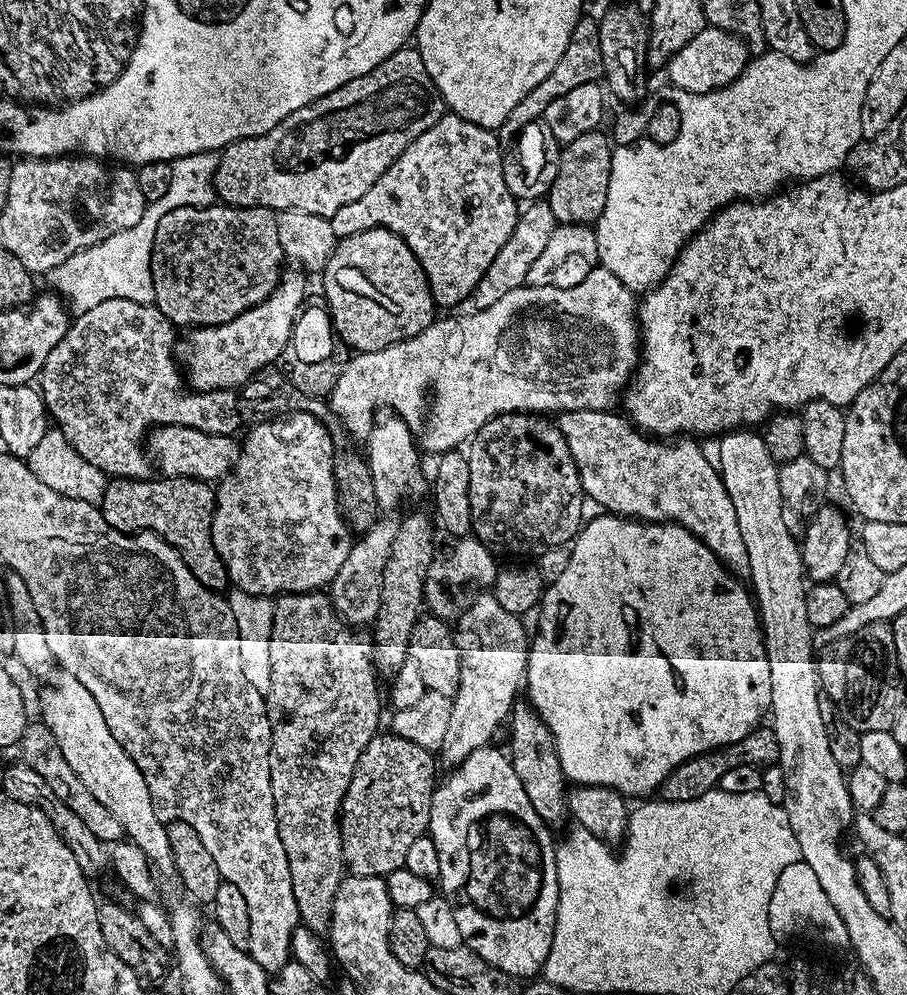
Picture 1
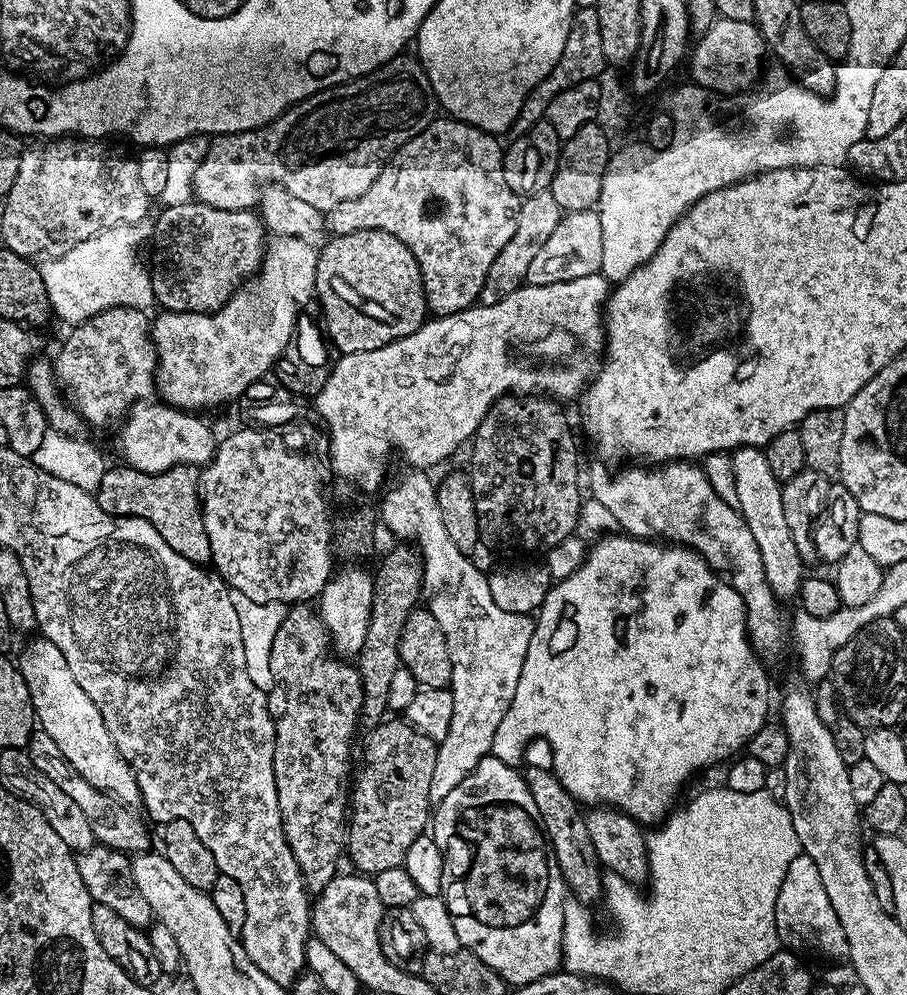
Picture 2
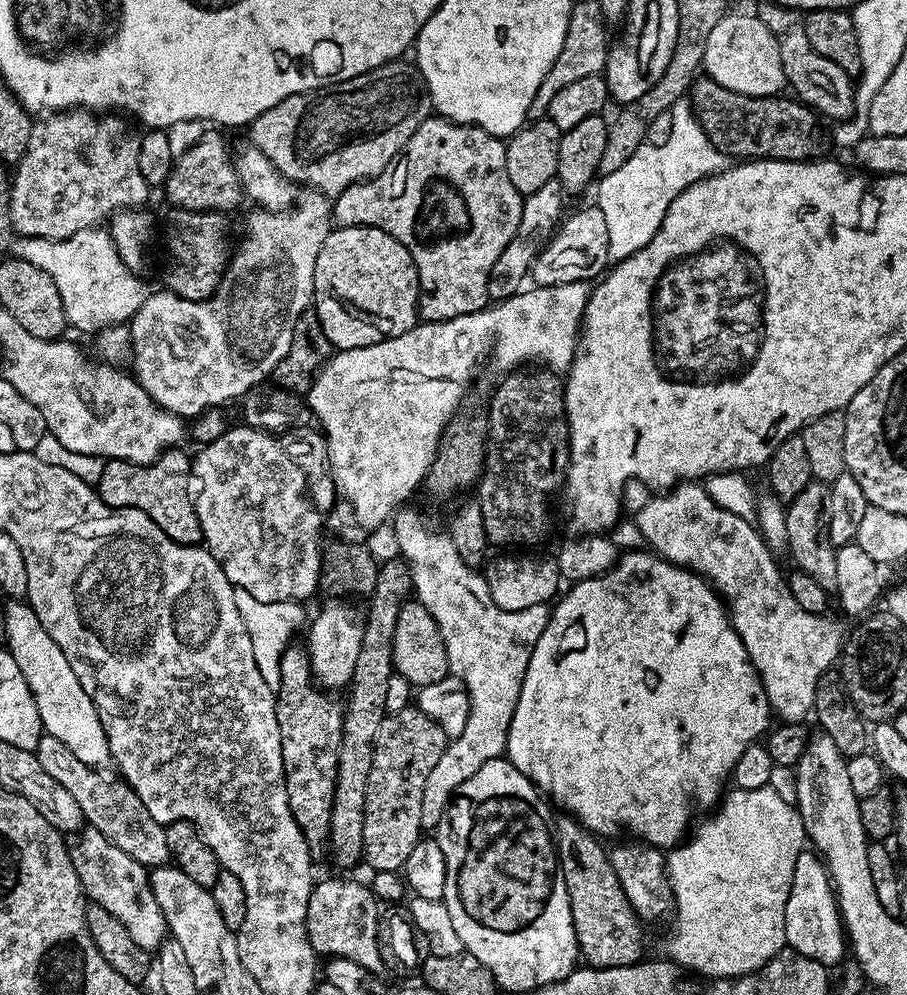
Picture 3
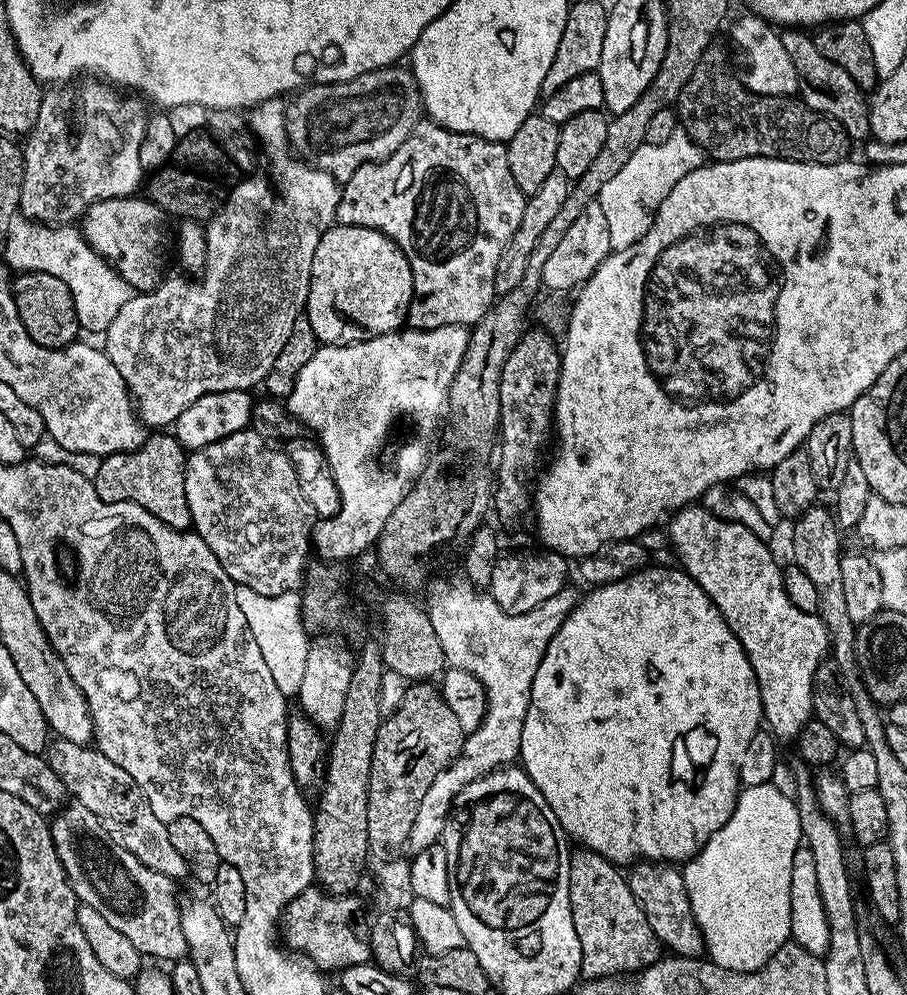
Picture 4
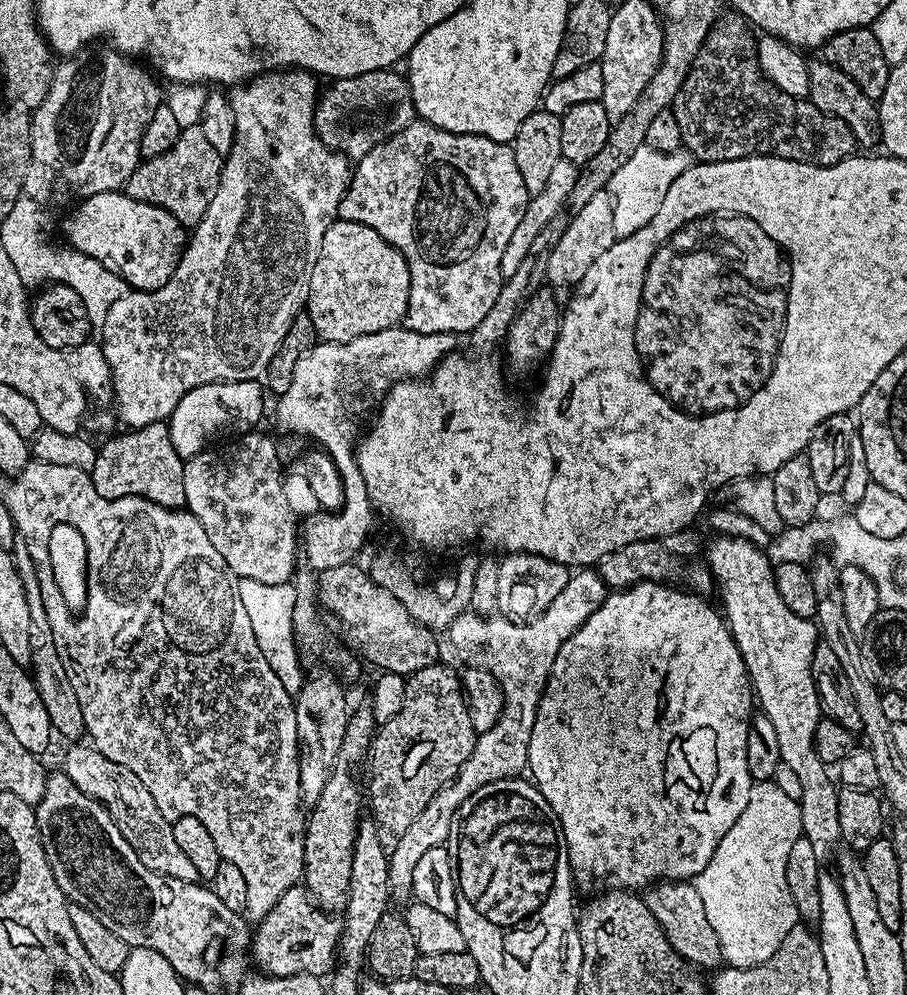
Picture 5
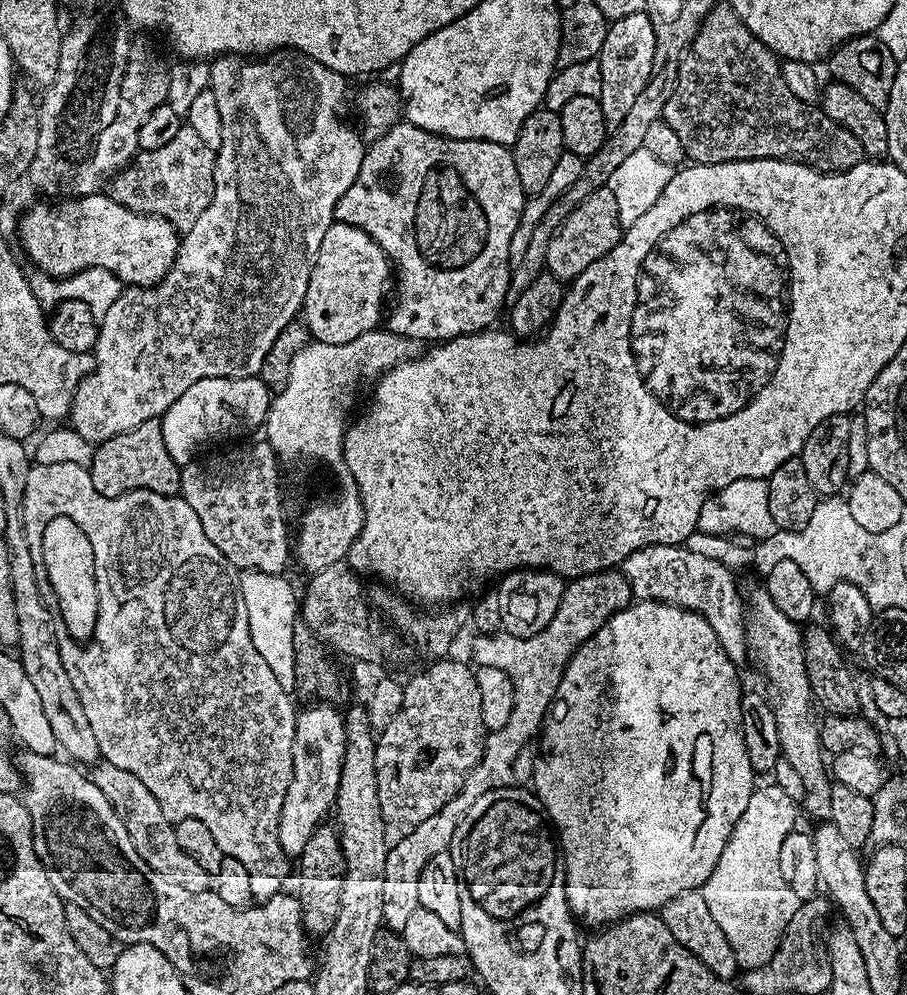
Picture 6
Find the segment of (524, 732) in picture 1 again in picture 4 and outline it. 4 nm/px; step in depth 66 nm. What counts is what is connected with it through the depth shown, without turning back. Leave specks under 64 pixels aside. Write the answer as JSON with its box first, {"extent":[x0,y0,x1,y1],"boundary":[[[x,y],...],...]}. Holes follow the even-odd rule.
{"extent":[570,846,662,979],"boundary":[[[583,846],[577,849],[570,855],[570,910],[582,946],[583,979],[631,974],[659,960],[662,945],[650,930],[650,922],[646,922],[646,914],[642,914],[625,873],[602,854]]]}

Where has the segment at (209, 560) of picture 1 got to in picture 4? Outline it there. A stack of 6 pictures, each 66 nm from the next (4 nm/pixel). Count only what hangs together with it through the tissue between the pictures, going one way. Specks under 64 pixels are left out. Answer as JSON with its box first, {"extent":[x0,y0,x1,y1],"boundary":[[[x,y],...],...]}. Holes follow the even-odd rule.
{"extent":[94,430,192,528],"boundary":[[[160,430],[149,435],[144,445],[133,452],[115,452],[101,459],[94,478],[96,493],[102,502],[130,502],[142,506],[171,528],[192,528],[190,506],[186,502],[184,461],[186,449],[177,442],[175,435]]]}

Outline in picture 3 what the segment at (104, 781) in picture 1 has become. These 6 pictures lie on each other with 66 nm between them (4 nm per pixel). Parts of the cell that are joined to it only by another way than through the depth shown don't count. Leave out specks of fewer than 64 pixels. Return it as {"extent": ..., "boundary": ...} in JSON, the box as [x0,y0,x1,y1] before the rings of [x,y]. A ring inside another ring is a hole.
{"extent":[13,652,113,769],"boundary":[[[13,652],[14,662],[18,662],[18,670],[22,670],[22,678],[26,678],[26,686],[30,686],[30,694],[34,698],[34,706],[38,706],[38,718],[41,729],[47,735],[61,740],[86,766],[103,769],[104,764],[113,763],[110,746],[106,738],[106,730],[102,730],[102,722],[98,718],[98,710],[82,690],[82,682],[78,682],[78,674],[70,670],[70,662],[66,662],[66,654],[61,652]]]}

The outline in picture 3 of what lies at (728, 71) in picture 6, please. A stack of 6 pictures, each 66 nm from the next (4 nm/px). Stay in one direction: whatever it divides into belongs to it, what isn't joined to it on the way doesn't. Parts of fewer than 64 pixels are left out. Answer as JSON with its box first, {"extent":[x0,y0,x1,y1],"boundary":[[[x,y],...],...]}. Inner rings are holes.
{"extent":[690,78,824,161],"boundary":[[[707,78],[697,79],[690,93],[696,121],[702,126],[706,138],[710,138],[712,145],[723,152],[725,157],[815,161],[824,148],[824,132],[819,124],[821,121],[817,113],[799,99],[784,99],[783,95],[747,97],[746,94],[724,89]]]}

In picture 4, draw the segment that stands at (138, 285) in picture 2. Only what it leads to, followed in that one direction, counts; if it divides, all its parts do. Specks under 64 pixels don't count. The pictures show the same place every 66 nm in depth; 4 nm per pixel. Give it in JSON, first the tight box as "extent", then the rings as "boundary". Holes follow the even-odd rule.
{"extent":[2,218,134,333],"boundary":[[[17,218],[10,226],[6,246],[2,250],[3,263],[13,273],[41,272],[62,278],[74,298],[81,329],[85,333],[107,332],[110,322],[118,318],[118,312],[134,293],[132,287],[118,275],[104,257],[88,245],[83,231],[76,226],[53,226],[27,218]]]}

